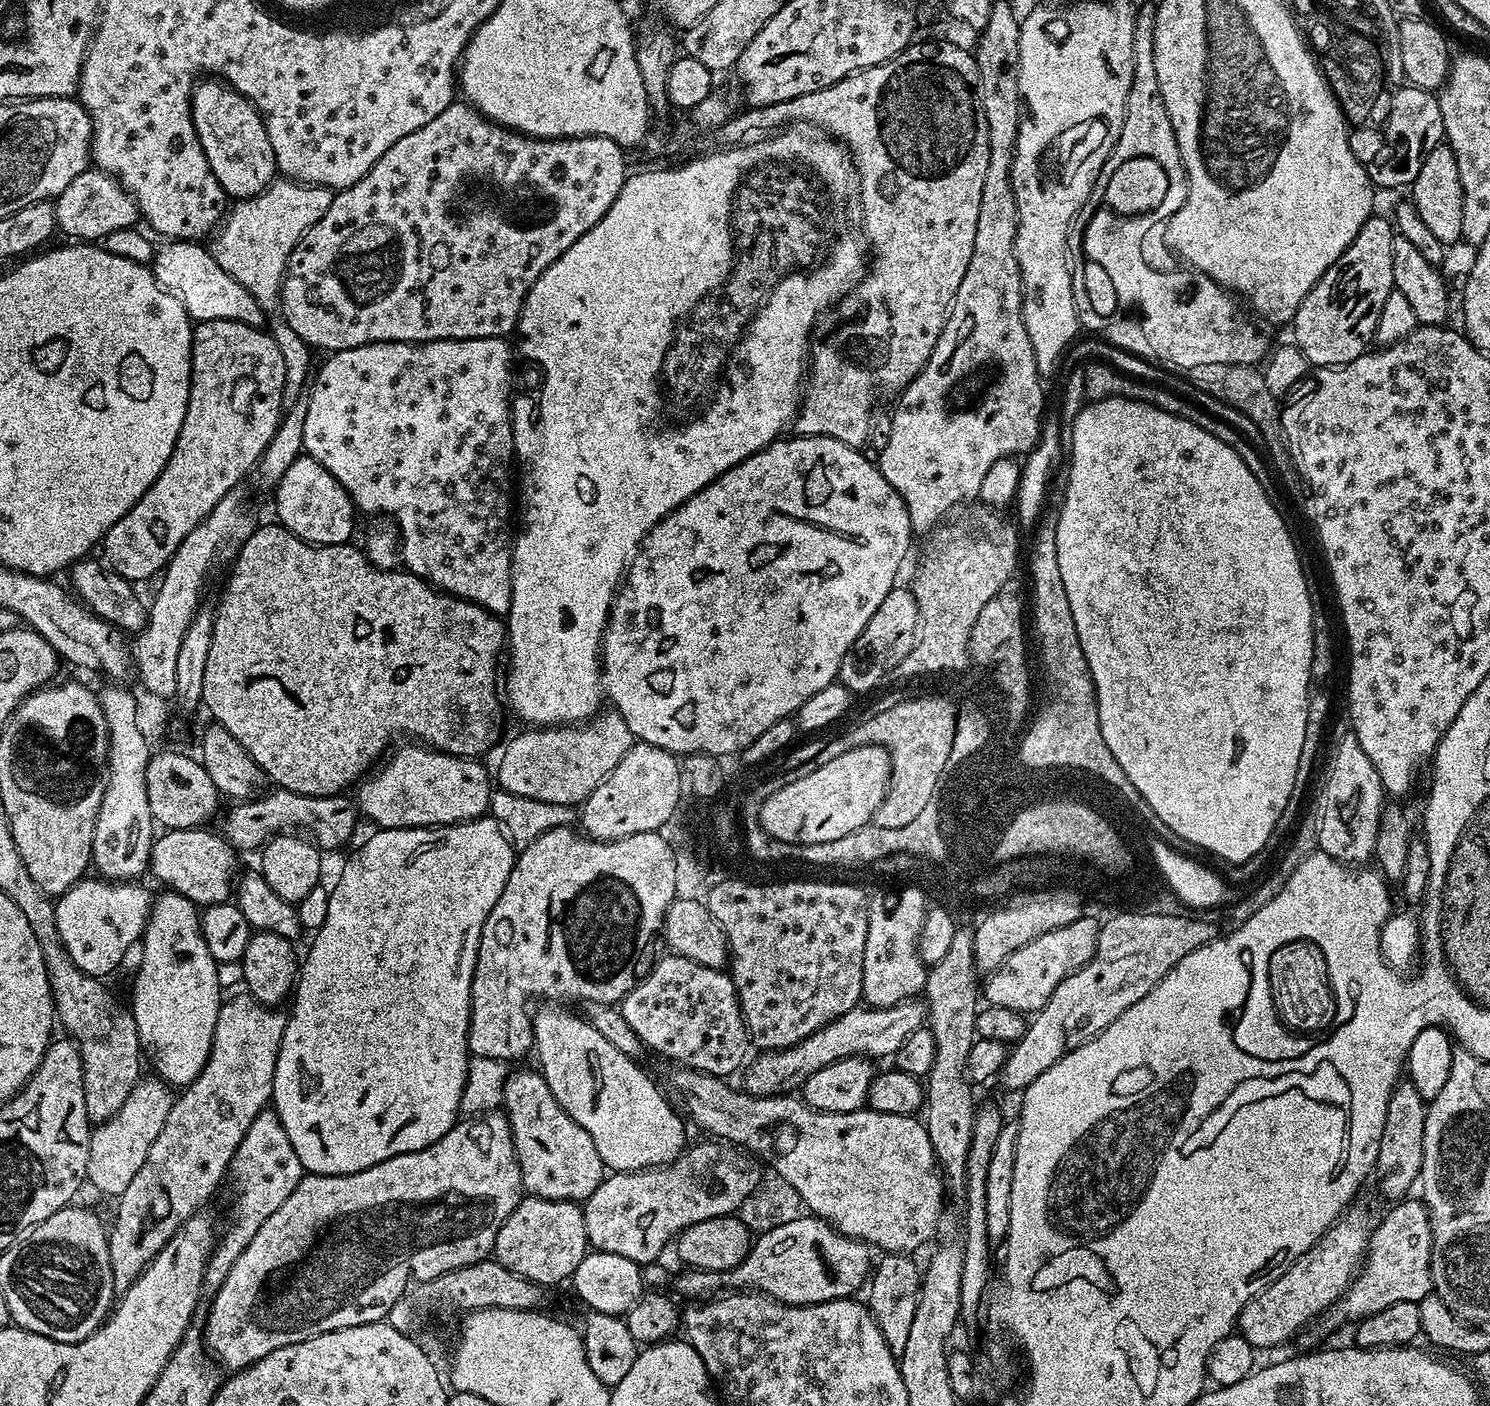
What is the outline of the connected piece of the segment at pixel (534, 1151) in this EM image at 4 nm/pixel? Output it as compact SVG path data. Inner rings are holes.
M509 1071L504 1083L503 1111L512 1128L516 1161L520 1167L520 1182L529 1196L547 1200L583 1202L598 1190L606 1169L590 1134L558 1106L558 1098L550 1094L546 1078L539 1071Z

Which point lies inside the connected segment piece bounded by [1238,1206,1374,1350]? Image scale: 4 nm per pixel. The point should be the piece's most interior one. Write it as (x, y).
(1307, 1289)

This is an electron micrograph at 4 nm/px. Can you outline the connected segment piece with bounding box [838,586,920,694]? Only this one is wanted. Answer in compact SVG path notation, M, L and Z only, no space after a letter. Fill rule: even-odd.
M897 586L882 598L882 606L874 610L874 618L866 622L866 630L858 634L858 642L846 650L846 658L842 658L842 666L838 677L839 683L843 684L849 692L859 694L876 688L884 679L892 676L894 666L910 654L910 650L916 644L916 637L920 626L918 614L918 602L914 594L903 586Z

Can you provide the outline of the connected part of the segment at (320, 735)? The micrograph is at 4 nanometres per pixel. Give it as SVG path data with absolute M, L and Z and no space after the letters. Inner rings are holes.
M279 522L261 523L231 562L232 573L224 584L220 605L214 608L212 617L210 654L206 657L206 675L202 678L202 704L205 709L208 707L215 723L226 726L226 730L230 730L230 734L246 746L250 758L262 766L273 785L303 796L339 796L345 791L343 788L351 789L389 751L388 743L399 736L408 736L404 738L451 756L480 758L483 752L491 750L492 743L500 736L500 724L496 721L500 716L500 704L496 701L496 667L500 660L502 664L502 653L506 648L506 624L496 613L487 612L480 604L470 600L449 596L428 583L423 594L416 596L412 602L416 610L408 612L408 636L376 636L370 642L352 642L340 632L326 632L318 636L318 630L306 620L306 610L302 608L302 578L312 578L312 568L328 570L330 544L308 544Z

